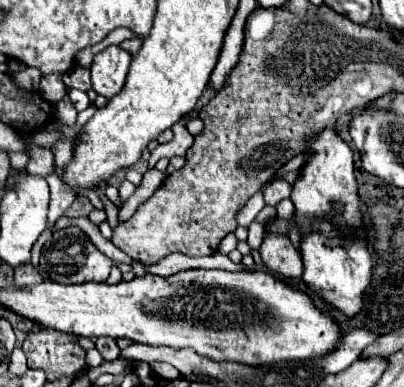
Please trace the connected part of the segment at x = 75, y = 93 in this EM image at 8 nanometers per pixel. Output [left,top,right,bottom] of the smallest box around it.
[68,89,90,111]

